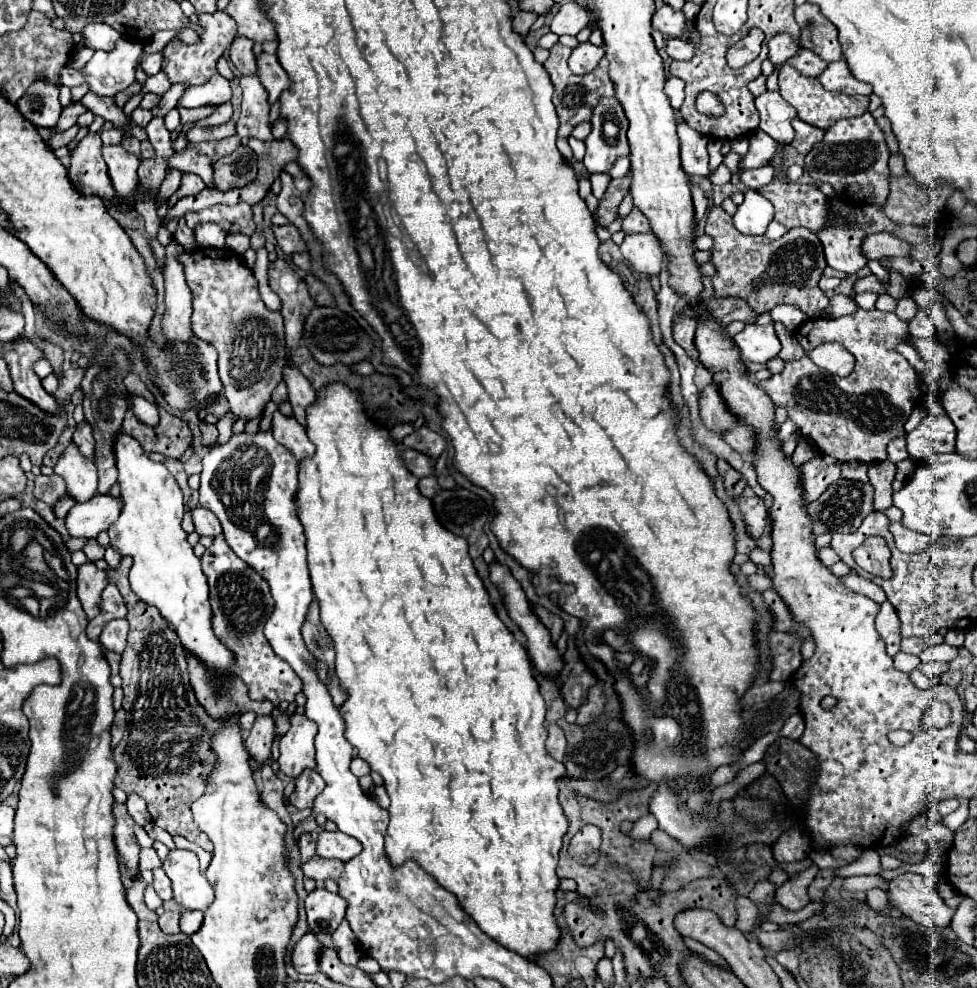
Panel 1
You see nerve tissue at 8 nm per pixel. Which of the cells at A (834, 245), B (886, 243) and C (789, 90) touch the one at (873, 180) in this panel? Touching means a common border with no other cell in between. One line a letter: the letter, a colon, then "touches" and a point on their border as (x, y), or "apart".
A: touches (858, 202)
B: apart
C: touches (846, 118)

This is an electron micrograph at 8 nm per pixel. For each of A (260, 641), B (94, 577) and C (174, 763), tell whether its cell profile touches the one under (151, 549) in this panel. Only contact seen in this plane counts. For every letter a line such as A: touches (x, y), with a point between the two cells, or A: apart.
A: touches (212, 616)
B: apart
C: touches (152, 605)

